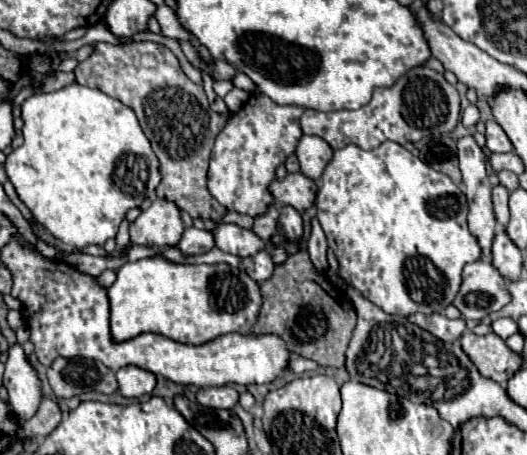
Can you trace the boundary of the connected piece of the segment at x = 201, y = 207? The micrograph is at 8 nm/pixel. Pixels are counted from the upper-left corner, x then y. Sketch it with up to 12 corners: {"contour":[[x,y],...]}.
{"contour":[[99,42],[79,84],[135,110],[157,196],[219,220],[207,190],[227,118],[165,44]]}

